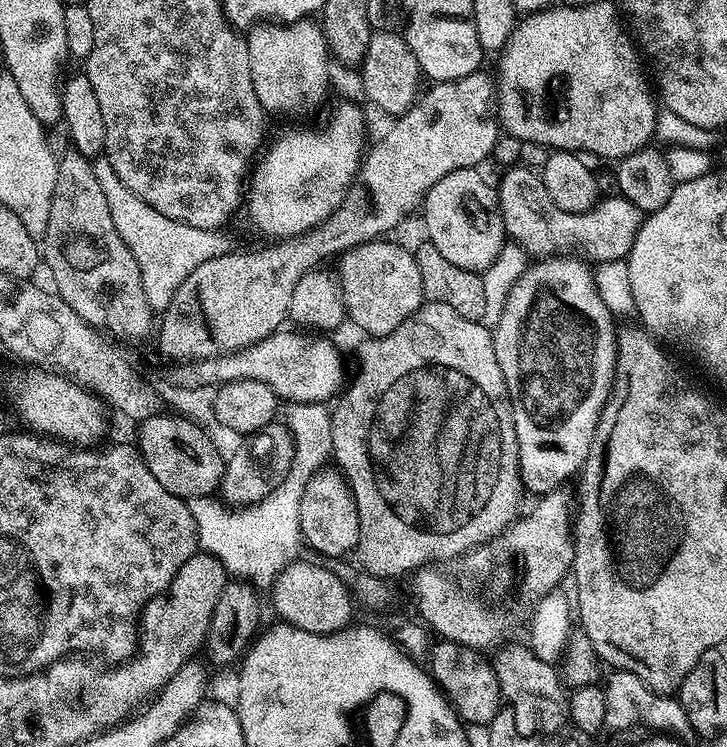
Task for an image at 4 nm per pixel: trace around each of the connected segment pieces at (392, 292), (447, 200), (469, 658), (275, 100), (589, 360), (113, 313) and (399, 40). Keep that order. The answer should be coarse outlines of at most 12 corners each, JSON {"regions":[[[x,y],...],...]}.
{"regions":[[[413,249],[339,257],[347,319],[388,336],[425,303]],[[476,168],[424,195],[427,243],[483,273],[506,237],[497,189]],[[440,638],[427,671],[465,725],[502,707],[493,661]],[[305,18],[247,35],[266,110],[308,108],[329,89],[330,49]],[[583,261],[533,263],[492,332],[520,482],[587,465],[617,325]],[[92,160],[56,161],[42,264],[90,327],[153,335]],[[373,31],[358,68],[367,103],[408,112],[422,73],[399,31]]]}

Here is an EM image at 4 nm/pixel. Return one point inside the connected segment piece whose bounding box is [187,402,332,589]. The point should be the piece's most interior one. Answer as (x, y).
(255, 544)

